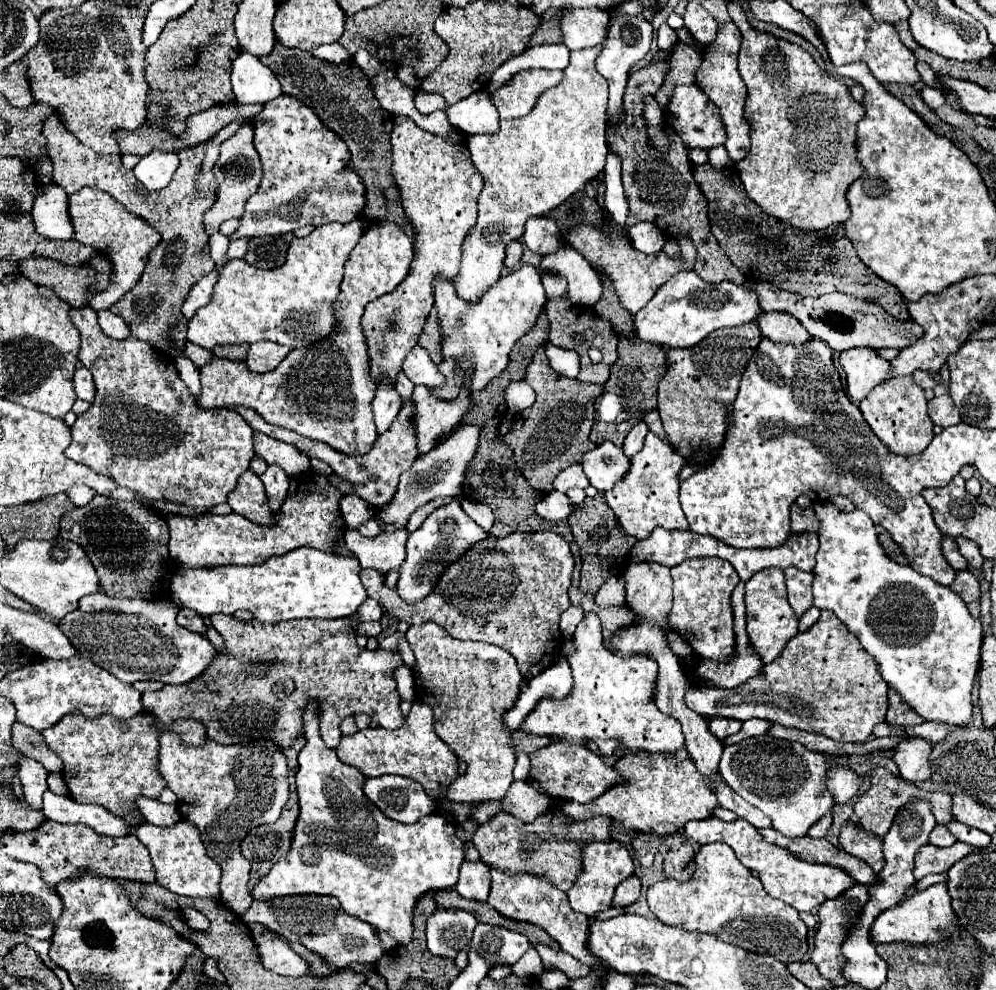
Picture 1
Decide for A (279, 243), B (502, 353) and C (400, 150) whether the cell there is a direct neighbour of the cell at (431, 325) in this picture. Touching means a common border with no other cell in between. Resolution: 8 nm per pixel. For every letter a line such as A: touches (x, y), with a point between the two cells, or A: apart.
A: apart
B: touches (440, 334)
C: touches (423, 326)

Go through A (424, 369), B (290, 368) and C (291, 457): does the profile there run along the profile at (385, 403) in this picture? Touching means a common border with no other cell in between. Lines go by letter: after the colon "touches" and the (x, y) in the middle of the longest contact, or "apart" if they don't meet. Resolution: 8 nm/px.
A: apart
B: touches (372, 413)
C: apart

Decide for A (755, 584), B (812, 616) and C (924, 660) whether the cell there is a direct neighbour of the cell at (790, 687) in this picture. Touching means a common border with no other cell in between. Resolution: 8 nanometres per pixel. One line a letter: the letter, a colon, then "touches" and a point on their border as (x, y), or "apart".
A: touches (782, 648)
B: touches (812, 624)
C: touches (860, 644)

